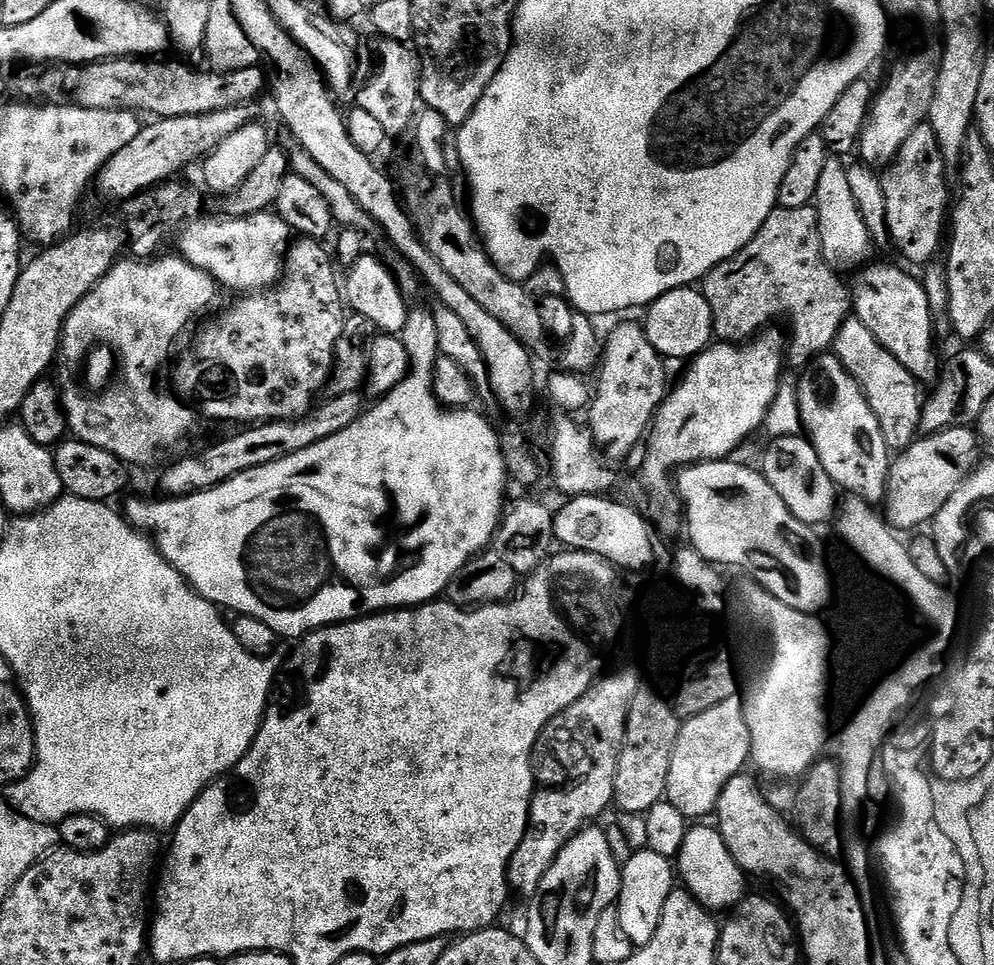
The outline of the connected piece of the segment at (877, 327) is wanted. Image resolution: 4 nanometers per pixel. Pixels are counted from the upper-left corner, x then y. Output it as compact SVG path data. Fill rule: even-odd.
M869 263L859 269L850 280L850 308L870 330L877 342L902 364L918 382L935 381L938 360L932 349L932 307L919 279L892 264Z

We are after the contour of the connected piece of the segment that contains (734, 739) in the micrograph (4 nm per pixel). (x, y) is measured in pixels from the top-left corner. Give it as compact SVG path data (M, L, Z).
M739 695L727 696L725 700L719 700L714 706L691 715L685 719L678 730L678 738L674 742L674 750L670 754L670 770L666 778L666 790L664 791L667 803L674 806L689 821L696 822L699 816L711 817L716 811L716 804L720 800L722 790L734 777L745 771L744 763L749 763L752 754L750 742L750 730L746 726L744 706Z

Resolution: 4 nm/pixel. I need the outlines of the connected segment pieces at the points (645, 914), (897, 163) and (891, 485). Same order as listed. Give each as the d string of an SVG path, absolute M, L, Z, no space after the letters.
M642 848L630 856L631 854L621 865L619 898L616 905L620 912L620 927L633 947L637 948L653 938L658 922L661 921L666 898L675 888L676 881L674 881L674 870L671 866L673 863L669 857L649 848Z
M922 123L914 130L910 130L910 138L906 138L906 142L902 142L902 148L898 150L896 157L892 160L891 164L887 165L882 172L882 190L884 191L884 198L886 200L886 226L888 227L888 234L891 240L891 243L894 245L896 243L896 248L909 260L912 264L921 264L921 266L927 265L929 261L933 259L932 256L935 254L936 250L941 249L942 246L942 237L946 232L946 217L950 212L950 184L948 188L948 180L944 177L944 171L946 171L946 165L942 154L938 150L938 138L934 138L934 130L928 123Z
M964 427L921 435L897 455L900 457L893 464L887 465L882 515L893 529L916 528L919 524L935 521L936 511L945 507L953 489L967 480L977 467L978 436L973 429L971 432Z

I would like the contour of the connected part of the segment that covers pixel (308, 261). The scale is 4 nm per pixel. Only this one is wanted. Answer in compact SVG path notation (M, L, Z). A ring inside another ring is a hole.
M300 238L289 247L286 253L286 259L282 264L283 275L288 275L284 281L281 279L275 286L269 287L263 294L244 294L217 318L216 324L212 324L200 336L200 345L196 348L196 356L200 359L200 364L194 357L188 356L185 360L177 359L176 373L173 374L172 380L176 383L174 389L175 395L180 400L195 406L201 413L205 412L212 420L244 420L240 422L273 422L278 420L294 420L303 418L308 412L312 411L317 403L319 392L323 393L328 380L328 373L332 371L332 355L336 349L338 338L342 334L342 326L346 319L345 309L342 307L342 292L338 287L338 276L332 273L333 257L323 247L321 241Z

